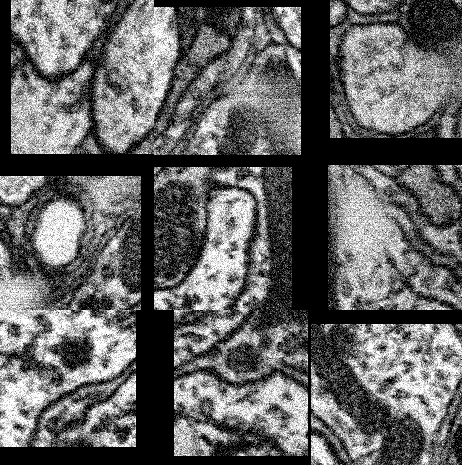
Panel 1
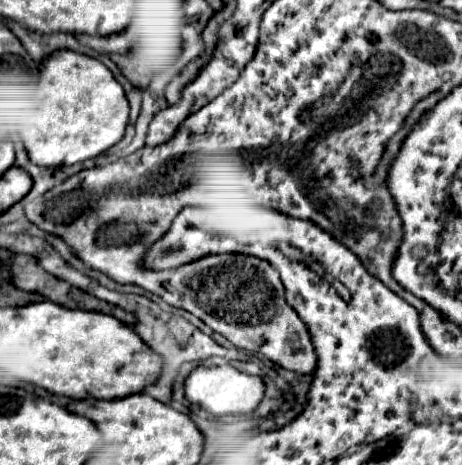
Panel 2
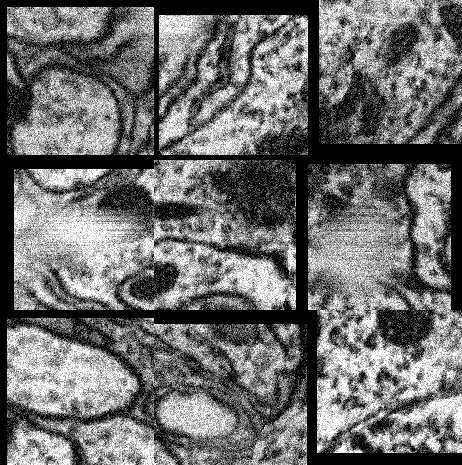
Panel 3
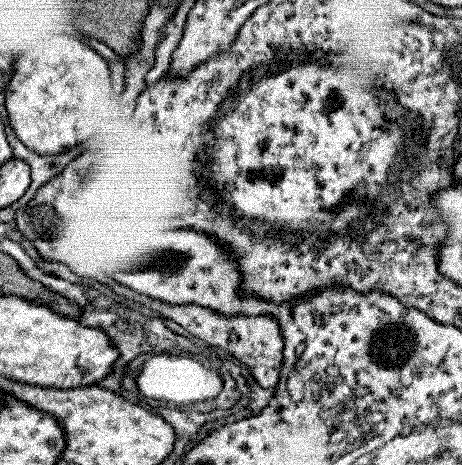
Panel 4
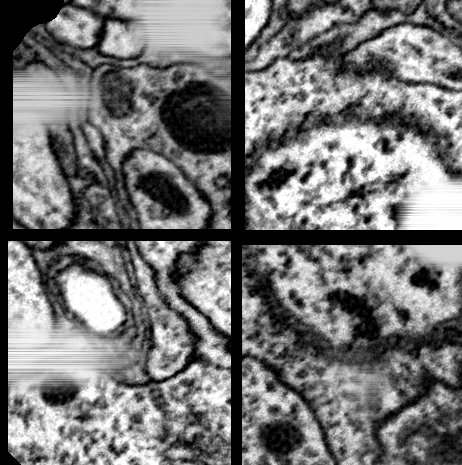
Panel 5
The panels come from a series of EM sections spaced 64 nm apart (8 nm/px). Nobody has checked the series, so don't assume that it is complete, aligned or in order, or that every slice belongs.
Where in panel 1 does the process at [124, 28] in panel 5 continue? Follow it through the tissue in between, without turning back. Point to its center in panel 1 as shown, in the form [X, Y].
[290, 13]

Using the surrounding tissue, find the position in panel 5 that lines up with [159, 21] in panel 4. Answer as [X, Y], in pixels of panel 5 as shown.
[340, 27]

